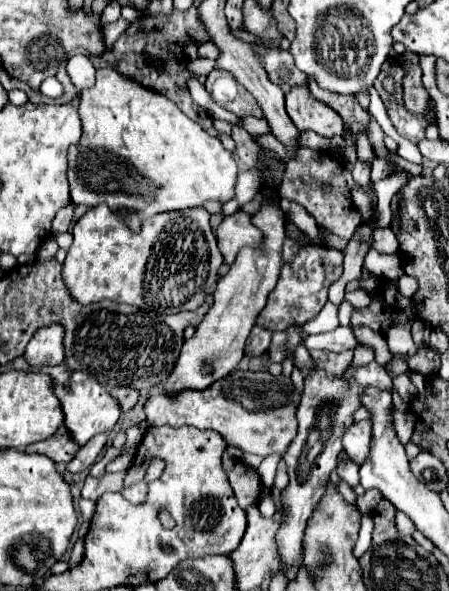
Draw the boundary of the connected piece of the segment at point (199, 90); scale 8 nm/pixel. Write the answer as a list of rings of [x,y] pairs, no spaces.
[[[189,78],[189,80],[187,80],[187,88],[189,88],[191,98],[193,98],[201,108],[205,108],[213,118],[221,118],[221,120],[227,120],[227,122],[231,122],[231,124],[237,124],[235,116],[233,116],[231,112],[223,110],[221,106],[217,106],[217,104],[213,102],[213,98],[209,96],[209,92],[205,90],[205,86],[203,86],[197,78]]]

